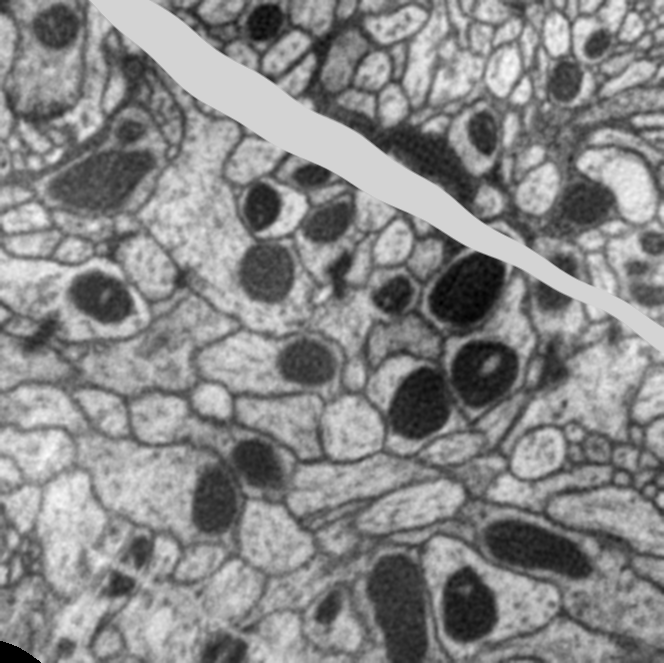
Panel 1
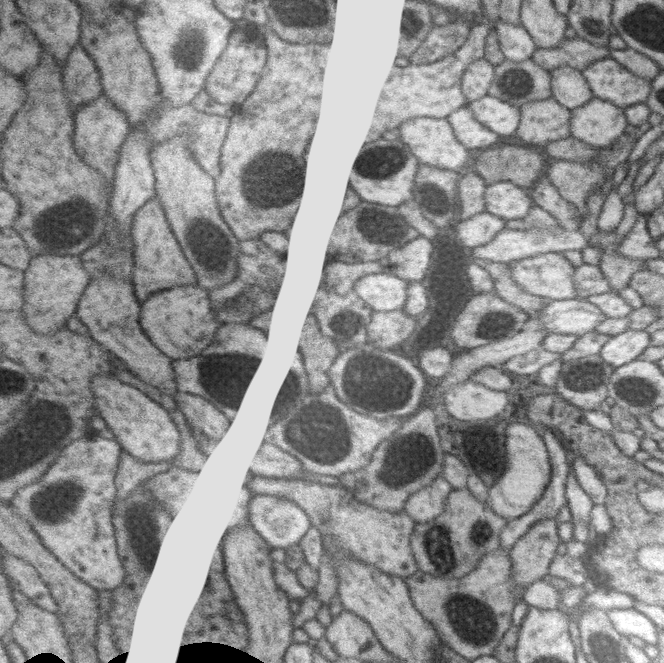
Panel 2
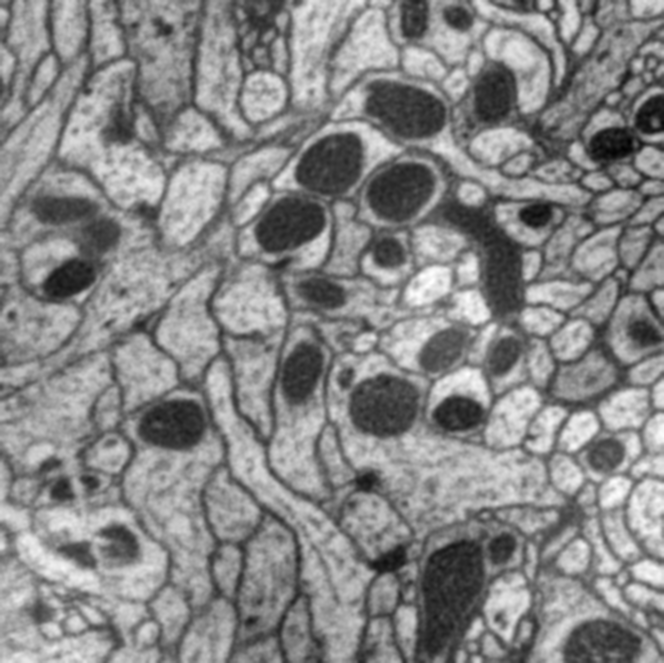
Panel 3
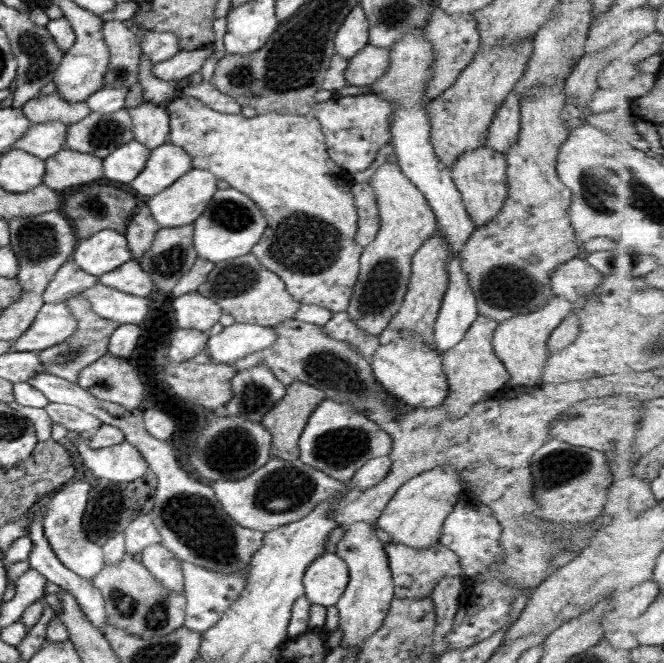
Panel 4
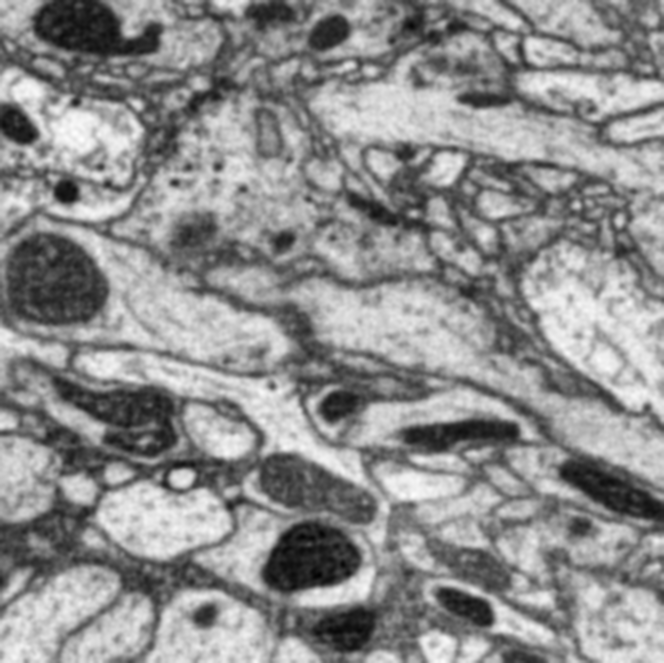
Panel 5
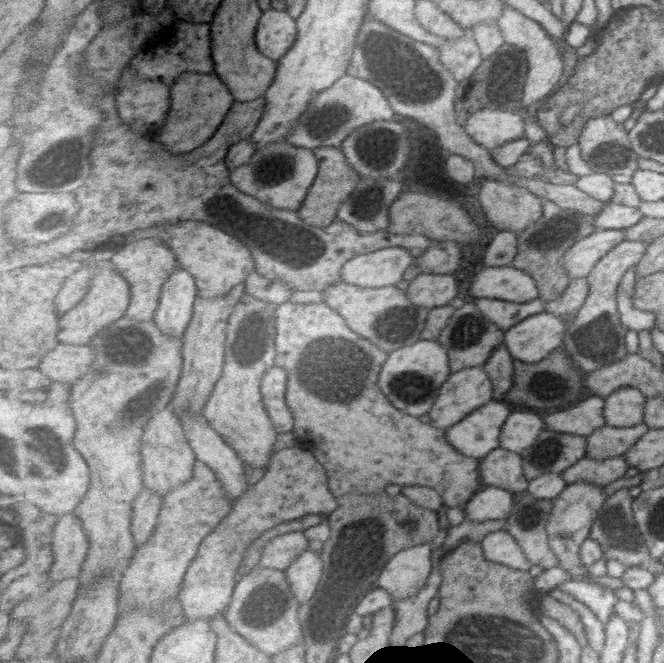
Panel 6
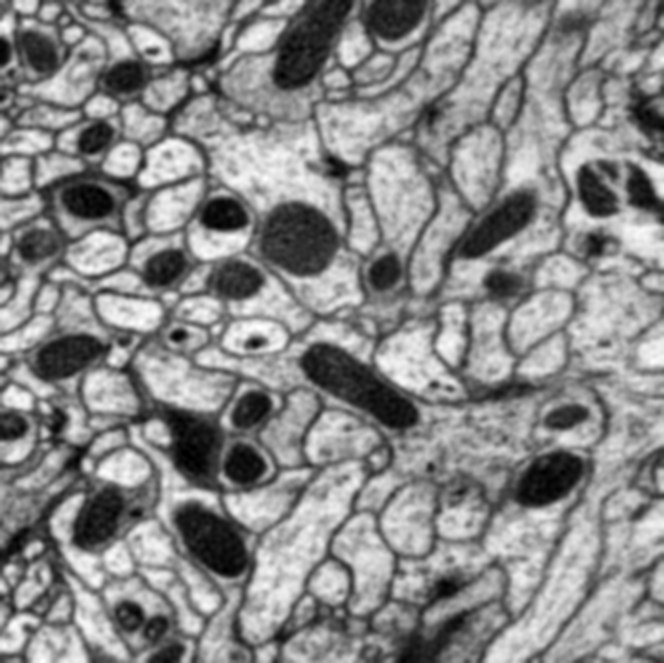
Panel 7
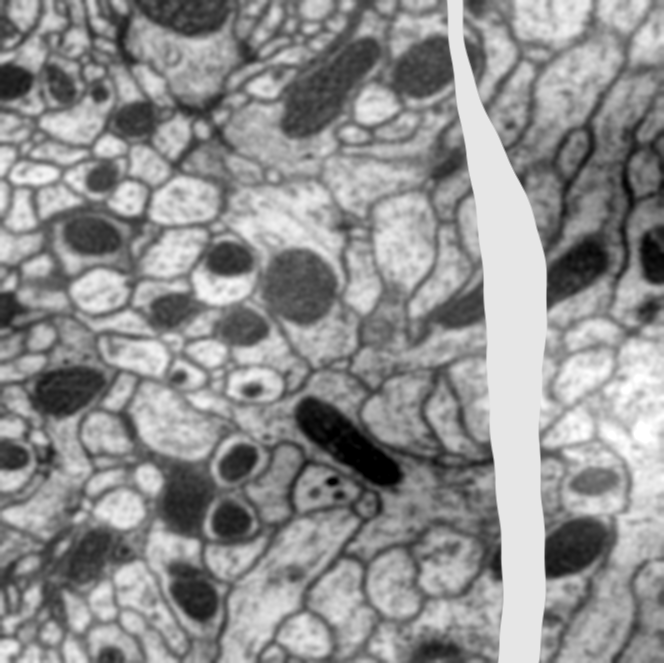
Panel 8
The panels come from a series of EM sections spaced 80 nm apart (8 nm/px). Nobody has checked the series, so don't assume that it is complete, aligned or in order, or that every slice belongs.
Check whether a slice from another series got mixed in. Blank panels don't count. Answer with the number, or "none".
5

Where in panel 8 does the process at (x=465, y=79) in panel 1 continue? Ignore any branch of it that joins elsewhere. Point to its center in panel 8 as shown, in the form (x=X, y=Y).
(x=30, y=364)

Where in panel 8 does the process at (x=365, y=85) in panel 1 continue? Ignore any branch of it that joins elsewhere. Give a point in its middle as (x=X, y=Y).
(x=101, y=290)

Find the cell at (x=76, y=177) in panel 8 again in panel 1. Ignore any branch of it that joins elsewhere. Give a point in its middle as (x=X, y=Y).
(x=265, y=17)

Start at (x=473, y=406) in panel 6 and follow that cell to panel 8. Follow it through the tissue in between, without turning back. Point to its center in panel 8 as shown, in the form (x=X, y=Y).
(x=178, y=250)

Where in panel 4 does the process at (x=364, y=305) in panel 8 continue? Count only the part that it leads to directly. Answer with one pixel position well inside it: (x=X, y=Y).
(x=366, y=202)

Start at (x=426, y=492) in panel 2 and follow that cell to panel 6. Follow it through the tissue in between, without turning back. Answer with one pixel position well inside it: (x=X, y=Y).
(x=428, y=15)

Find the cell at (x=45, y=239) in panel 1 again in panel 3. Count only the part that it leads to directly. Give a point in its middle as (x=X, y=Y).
(x=378, y=652)

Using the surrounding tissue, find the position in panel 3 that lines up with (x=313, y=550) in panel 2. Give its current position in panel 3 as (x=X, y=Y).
(x=283, y=61)

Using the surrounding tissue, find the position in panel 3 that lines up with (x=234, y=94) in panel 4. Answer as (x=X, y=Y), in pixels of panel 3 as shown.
(x=497, y=528)

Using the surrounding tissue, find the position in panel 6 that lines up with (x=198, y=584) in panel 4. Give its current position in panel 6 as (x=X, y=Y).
(x=403, y=18)

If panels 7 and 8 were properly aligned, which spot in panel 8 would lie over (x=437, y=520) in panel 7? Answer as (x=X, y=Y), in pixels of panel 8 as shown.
(x=425, y=579)

